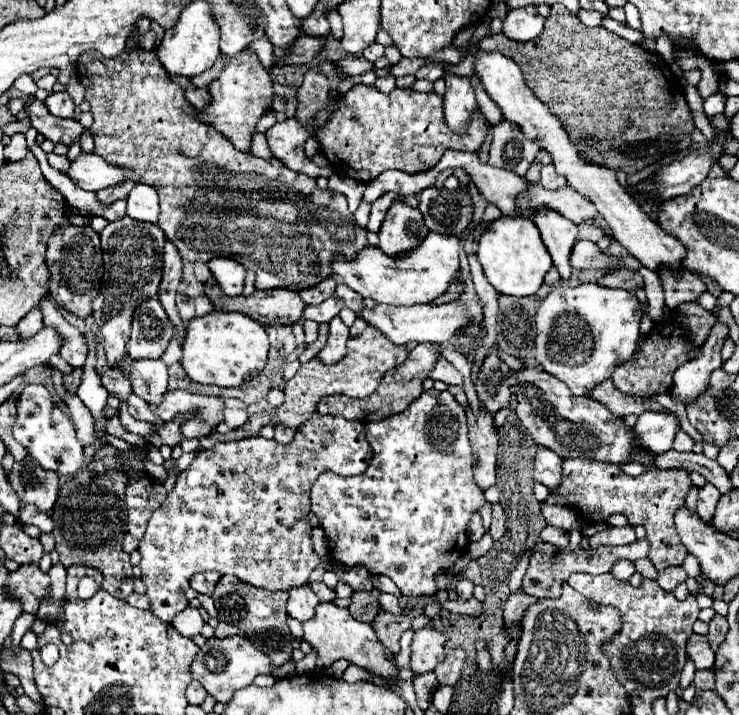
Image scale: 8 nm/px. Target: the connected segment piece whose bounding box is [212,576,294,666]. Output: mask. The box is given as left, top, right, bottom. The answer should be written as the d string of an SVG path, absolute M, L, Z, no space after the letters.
M222 576L214 590L214 604L218 610L218 620L234 624L242 628L248 638L270 656L274 666L282 666L292 658L292 642L294 636L290 634L286 622L286 592L268 592L262 588L254 588L250 584L240 582L236 576Z

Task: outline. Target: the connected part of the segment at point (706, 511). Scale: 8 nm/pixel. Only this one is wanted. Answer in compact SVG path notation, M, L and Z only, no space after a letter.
M706 484L704 488L698 490L698 508L696 508L696 514L700 516L702 522L708 522L708 526L712 526L712 514L716 510L718 498L720 498L720 492L712 484Z

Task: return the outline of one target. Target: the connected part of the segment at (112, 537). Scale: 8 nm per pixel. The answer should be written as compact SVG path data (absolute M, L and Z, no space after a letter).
M104 444L86 468L82 468L74 478L62 484L56 506L52 510L52 518L56 524L56 552L60 554L60 564L64 568L70 568L72 564L96 568L104 576L104 590L116 598L128 598L134 592L130 556L120 546L126 526L124 486L128 482L128 474L118 470L118 462L122 462L122 458L132 468L142 470L142 460L138 460L134 452L120 452L114 446Z

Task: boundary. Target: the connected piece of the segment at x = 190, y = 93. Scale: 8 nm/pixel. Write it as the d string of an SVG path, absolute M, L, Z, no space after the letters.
M186 88L184 90L184 94L186 94L186 100L192 104L192 106L196 106L196 108L202 108L204 104L208 104L210 100L210 96L208 96L208 88Z

